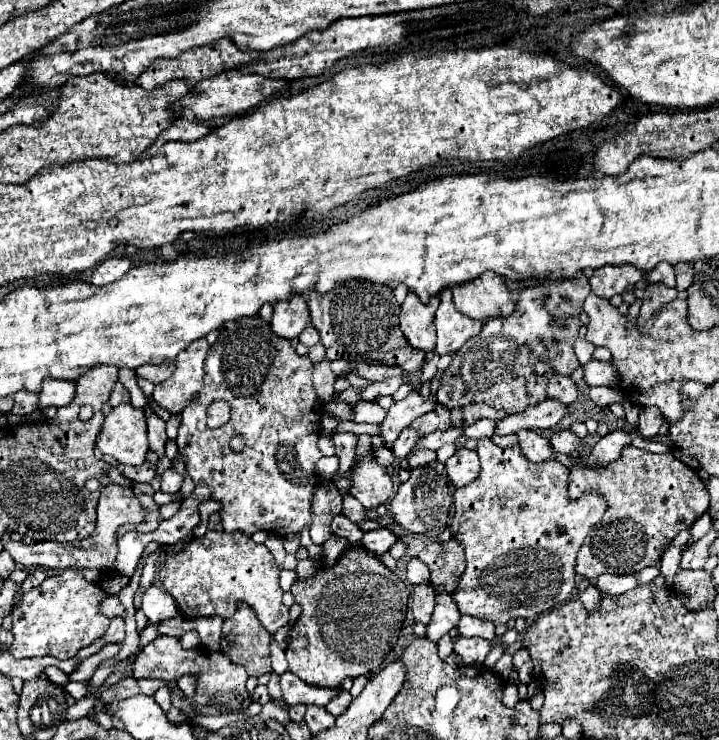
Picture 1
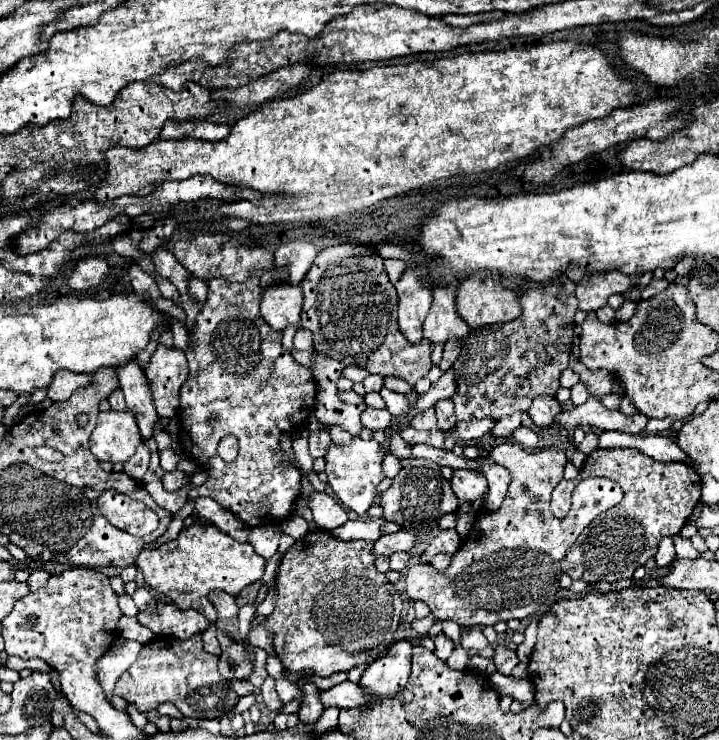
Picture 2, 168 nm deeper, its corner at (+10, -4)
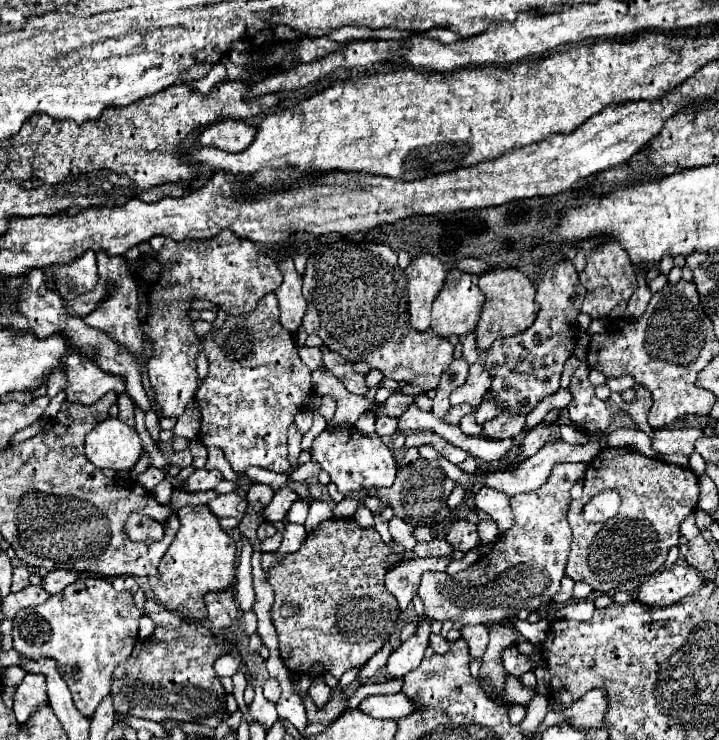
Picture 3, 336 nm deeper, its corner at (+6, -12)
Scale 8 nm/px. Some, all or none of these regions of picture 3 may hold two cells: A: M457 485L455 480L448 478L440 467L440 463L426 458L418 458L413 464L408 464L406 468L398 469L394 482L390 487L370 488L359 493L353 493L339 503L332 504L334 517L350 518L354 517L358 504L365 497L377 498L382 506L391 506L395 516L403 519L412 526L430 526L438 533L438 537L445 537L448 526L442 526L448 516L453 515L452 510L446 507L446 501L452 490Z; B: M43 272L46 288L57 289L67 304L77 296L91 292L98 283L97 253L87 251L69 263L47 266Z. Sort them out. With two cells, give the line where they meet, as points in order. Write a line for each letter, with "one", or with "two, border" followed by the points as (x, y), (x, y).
A: one
B: one

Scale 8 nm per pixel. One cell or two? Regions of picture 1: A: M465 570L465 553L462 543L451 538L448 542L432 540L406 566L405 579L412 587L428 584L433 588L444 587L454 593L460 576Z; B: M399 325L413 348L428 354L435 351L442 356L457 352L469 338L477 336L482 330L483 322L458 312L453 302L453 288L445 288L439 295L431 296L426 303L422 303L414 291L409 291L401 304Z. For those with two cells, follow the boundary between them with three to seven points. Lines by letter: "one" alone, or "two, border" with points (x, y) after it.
A: two, border (418, 557), (428, 569), (431, 584)
B: two, border (439, 295), (439, 303), (435, 309), (433, 319), (436, 332), (435, 350)

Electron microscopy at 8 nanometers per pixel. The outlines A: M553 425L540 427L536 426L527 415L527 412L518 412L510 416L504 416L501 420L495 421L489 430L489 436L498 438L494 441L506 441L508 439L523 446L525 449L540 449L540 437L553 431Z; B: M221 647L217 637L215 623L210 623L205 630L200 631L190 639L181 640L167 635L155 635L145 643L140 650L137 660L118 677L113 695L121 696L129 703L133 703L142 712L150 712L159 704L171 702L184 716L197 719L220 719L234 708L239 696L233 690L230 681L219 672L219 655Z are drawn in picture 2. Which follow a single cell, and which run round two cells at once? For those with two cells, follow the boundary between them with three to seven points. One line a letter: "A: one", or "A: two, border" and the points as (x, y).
A: two, border (539, 437), (529, 427), (522, 426), (518, 427), (510, 435), (510, 438)
B: two, border (199, 633), (203, 649), (218, 656)

